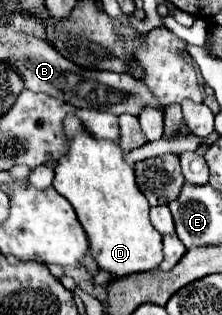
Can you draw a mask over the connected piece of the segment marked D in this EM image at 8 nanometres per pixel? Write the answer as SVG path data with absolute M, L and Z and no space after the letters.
M67 116L65 132L71 144L67 156L55 166L53 188L75 208L99 270L109 272L111 280L155 270L163 260L161 234L149 222L149 204L135 184L133 166L123 160L121 146L111 140L93 140L77 116Z

